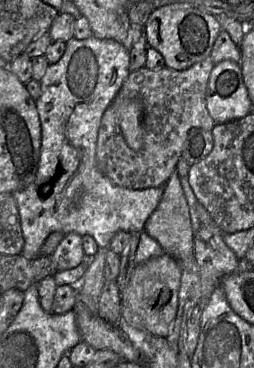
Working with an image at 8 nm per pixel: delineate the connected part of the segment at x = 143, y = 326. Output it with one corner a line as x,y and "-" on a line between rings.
168,253
136,265
126,288
120,293
122,319
148,334
166,337
177,313
180,278
179,263

